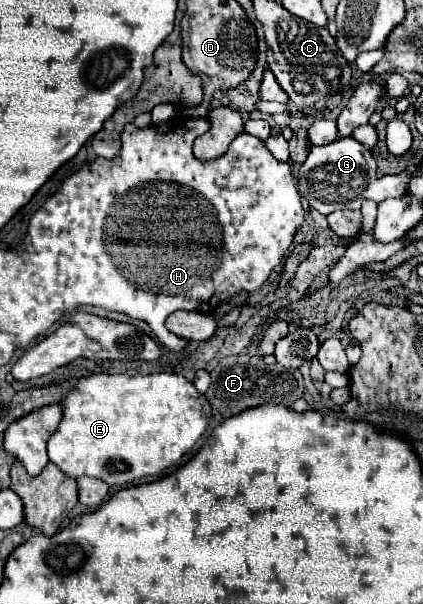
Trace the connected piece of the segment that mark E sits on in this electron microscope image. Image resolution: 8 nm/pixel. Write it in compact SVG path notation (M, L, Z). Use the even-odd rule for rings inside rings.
M176 373L84 377L62 407L64 417L48 441L50 461L74 479L88 475L118 487L178 465L212 417L208 399Z

